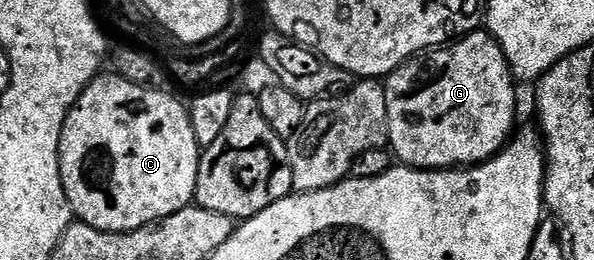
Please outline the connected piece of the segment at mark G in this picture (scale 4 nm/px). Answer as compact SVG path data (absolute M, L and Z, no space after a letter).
M487 29L471 31L451 44L425 50L415 58L409 58L388 75L383 87L388 113L388 146L391 153L405 166L414 166L417 170L475 166L499 154L513 137L517 125L518 83L512 76L502 48Z

